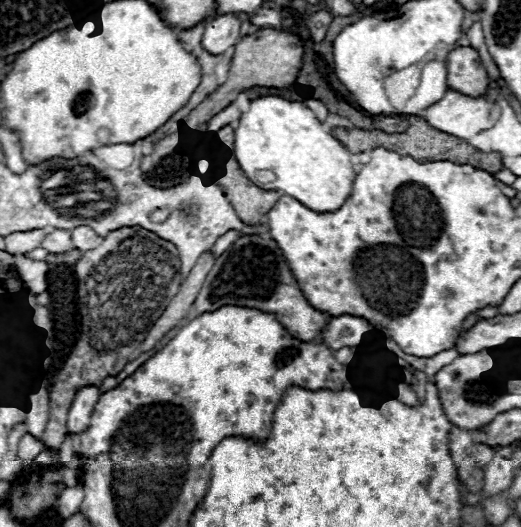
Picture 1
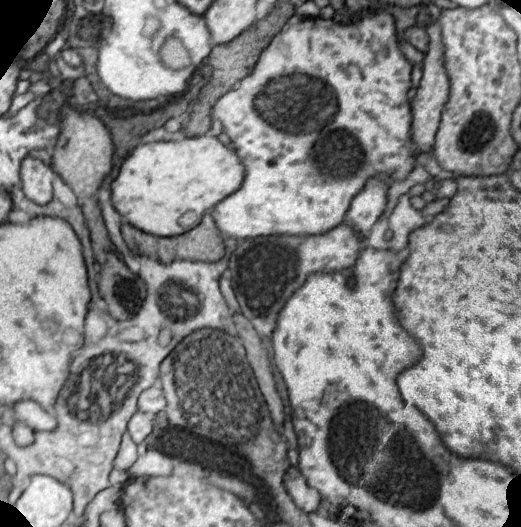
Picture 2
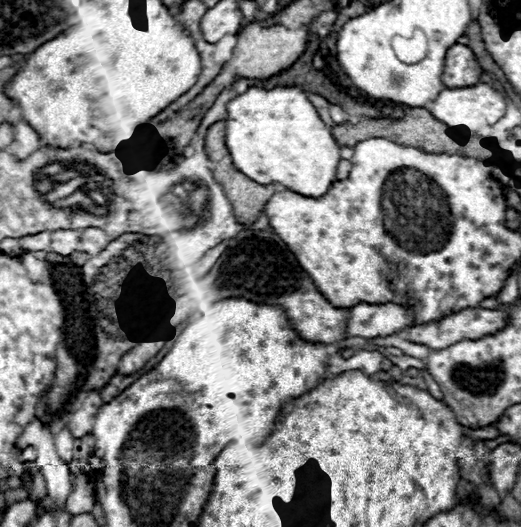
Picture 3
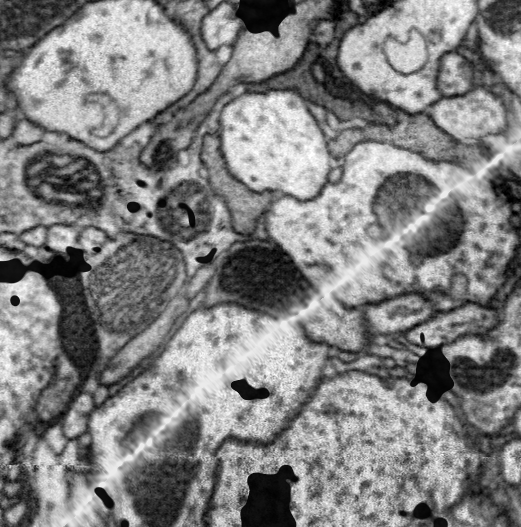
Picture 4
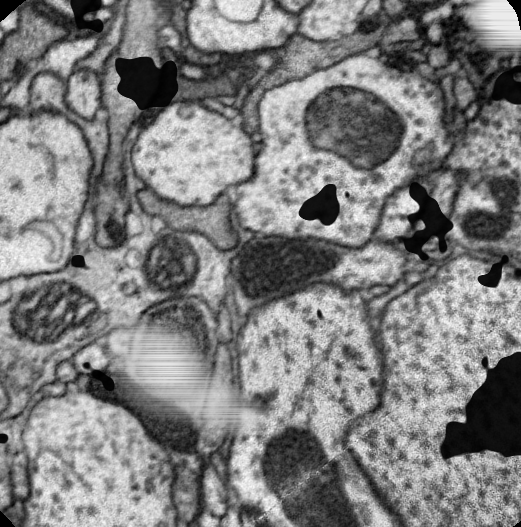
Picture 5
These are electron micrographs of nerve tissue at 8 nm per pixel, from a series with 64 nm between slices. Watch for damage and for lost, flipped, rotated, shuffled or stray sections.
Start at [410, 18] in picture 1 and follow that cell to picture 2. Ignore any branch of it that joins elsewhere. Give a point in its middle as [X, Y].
[128, 62]

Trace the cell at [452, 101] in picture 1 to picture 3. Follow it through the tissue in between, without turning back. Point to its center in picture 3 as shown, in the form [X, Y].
[467, 109]

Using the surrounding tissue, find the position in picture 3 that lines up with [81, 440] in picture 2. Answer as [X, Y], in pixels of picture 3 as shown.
[20, 199]

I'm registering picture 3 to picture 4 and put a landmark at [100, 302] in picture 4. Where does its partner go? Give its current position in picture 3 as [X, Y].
[107, 302]

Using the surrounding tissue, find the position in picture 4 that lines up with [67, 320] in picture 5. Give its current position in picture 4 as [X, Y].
[69, 191]

